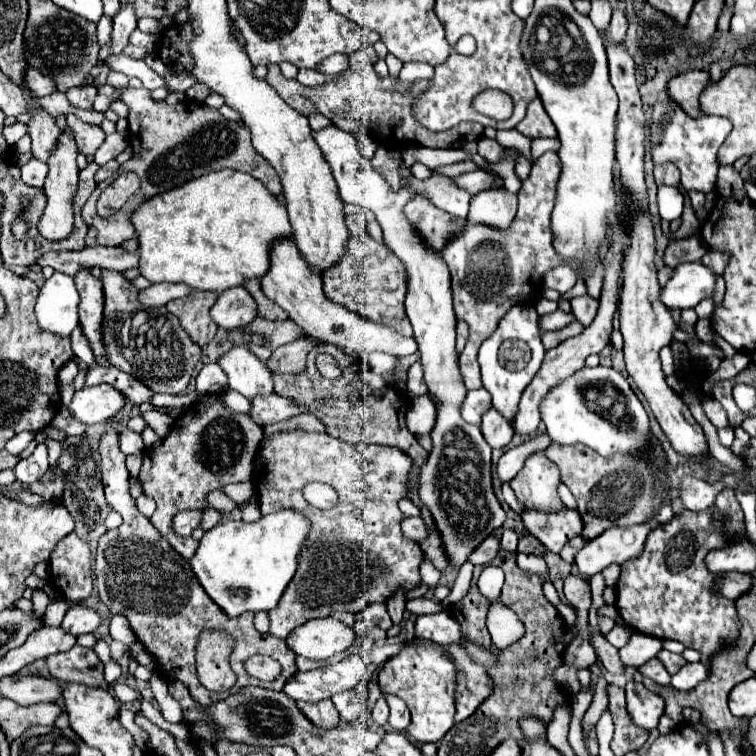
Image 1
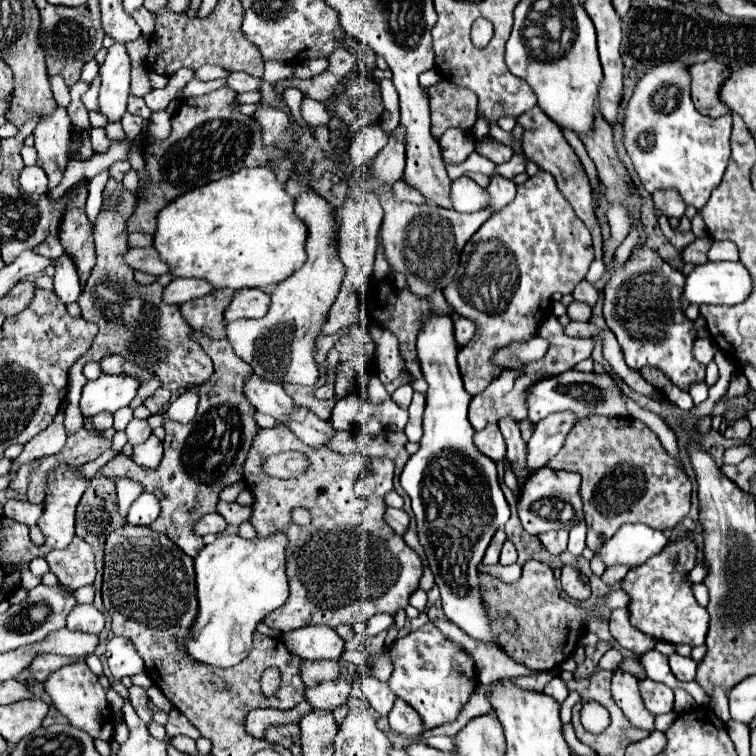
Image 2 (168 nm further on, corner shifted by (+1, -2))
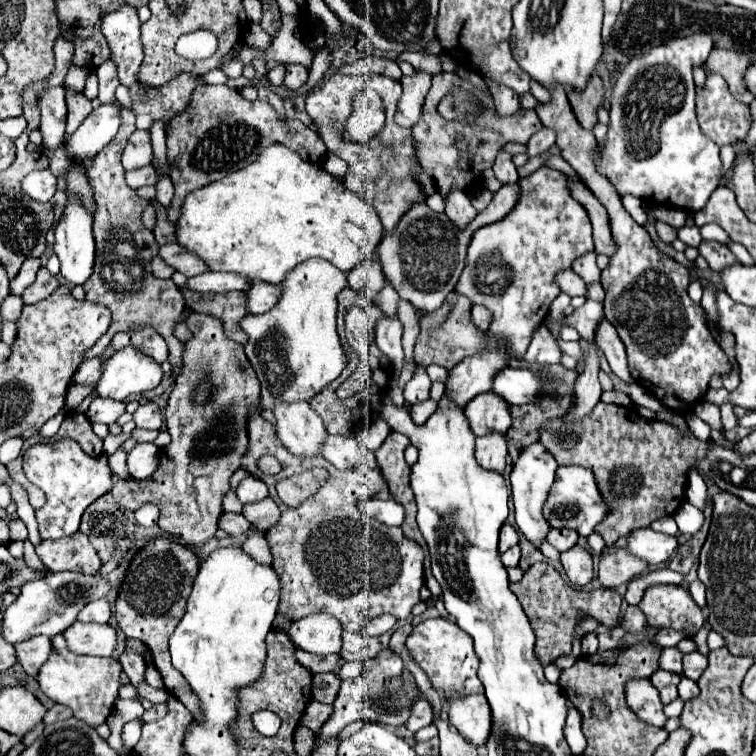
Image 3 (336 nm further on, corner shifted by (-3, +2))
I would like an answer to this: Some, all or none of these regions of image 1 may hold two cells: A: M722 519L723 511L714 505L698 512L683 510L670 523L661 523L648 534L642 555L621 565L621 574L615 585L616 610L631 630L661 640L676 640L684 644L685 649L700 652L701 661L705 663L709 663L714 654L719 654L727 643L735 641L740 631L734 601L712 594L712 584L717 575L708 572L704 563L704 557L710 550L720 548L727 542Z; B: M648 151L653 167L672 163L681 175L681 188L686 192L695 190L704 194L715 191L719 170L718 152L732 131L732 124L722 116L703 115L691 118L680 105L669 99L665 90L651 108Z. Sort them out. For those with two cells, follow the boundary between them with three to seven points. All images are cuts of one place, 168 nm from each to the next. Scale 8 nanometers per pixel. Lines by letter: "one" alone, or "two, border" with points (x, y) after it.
A: one
B: one

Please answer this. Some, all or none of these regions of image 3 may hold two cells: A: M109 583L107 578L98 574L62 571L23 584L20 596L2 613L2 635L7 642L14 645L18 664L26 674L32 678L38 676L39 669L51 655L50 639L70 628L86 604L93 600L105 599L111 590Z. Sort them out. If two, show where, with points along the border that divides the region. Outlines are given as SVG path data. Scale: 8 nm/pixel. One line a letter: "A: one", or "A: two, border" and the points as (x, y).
A: two, border (49, 639), (44, 634), (35, 634), (23, 641), (18, 641), (14, 645)

